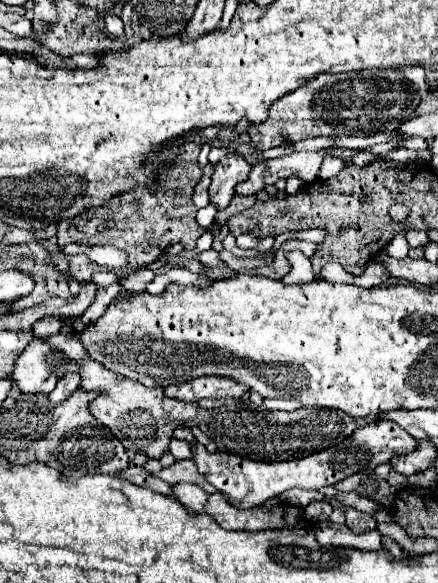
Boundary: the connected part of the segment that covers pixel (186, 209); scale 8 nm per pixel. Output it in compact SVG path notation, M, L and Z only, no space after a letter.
M186 142L182 150L174 150L178 154L178 162L172 168L164 168L160 174L160 188L156 192L140 192L142 186L132 188L126 194L112 196L100 208L88 208L78 214L74 220L66 220L58 224L58 248L64 248L70 242L78 244L100 244L100 246L116 246L128 252L128 264L122 273L142 268L154 262L167 246L174 242L182 242L184 248L194 248L196 240L206 232L196 224L196 206L192 204L194 184L202 176L202 168L196 158L200 152L198 142Z

